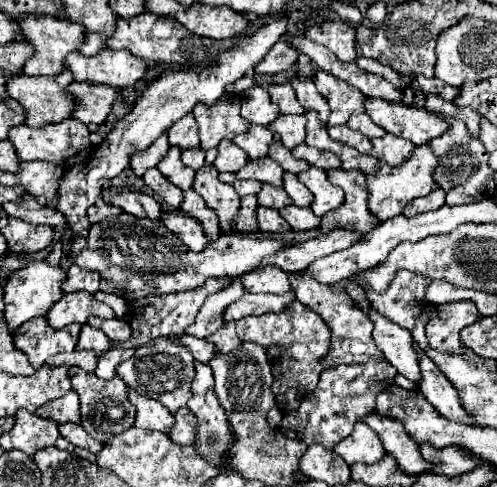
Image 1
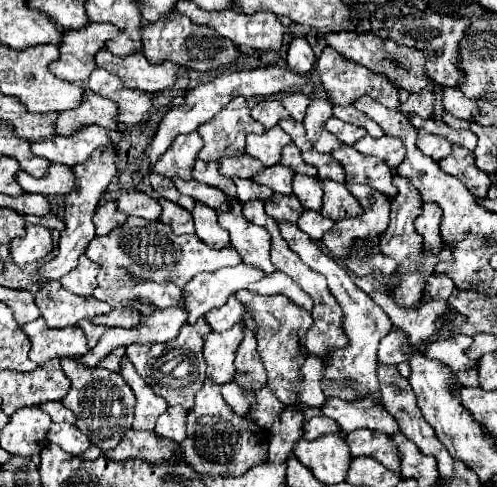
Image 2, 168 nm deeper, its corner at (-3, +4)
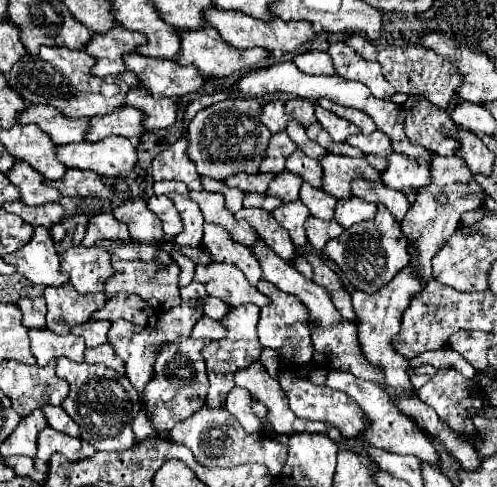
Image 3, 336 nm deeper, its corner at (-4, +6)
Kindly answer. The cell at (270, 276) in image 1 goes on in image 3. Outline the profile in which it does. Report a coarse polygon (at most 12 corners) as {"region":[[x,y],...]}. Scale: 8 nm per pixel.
{"region":[[261,280],[271,298],[257,326],[261,344],[281,360],[307,366],[313,358],[309,314],[297,298]]}

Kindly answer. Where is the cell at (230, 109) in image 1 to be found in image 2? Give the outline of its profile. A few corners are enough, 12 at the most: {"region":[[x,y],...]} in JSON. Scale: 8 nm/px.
{"region":[[236,96],[198,132],[208,162],[244,150],[252,120],[248,100]]}

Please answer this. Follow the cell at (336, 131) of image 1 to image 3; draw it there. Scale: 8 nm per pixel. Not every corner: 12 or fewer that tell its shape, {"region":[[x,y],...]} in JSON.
{"region":[[315,106],[317,122],[335,142],[361,132],[345,118]]}

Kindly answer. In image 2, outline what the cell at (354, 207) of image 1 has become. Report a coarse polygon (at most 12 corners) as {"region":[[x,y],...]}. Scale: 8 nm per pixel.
{"region":[[364,184],[346,188],[362,214],[336,220],[322,236],[350,272],[392,272],[378,250],[390,198]]}

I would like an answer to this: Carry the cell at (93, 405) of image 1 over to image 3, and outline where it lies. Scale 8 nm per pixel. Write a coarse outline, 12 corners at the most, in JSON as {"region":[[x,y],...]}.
{"region":[[57,360],[61,408],[95,450],[135,444],[139,392],[101,364]]}

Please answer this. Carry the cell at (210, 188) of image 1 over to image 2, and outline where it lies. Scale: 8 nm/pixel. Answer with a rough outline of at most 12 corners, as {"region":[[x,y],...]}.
{"region":[[238,198],[216,210],[246,264],[272,274],[270,236],[246,220]]}

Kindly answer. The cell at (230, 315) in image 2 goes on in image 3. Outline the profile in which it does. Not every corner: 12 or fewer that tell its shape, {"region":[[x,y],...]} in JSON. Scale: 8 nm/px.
{"region":[[203,316],[191,336],[221,340],[225,328],[217,320]]}

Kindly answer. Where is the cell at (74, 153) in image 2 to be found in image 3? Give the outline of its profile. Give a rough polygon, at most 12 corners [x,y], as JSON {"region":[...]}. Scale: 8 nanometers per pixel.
{"region":[[121,136],[59,146],[67,168],[101,176],[135,170],[137,148]]}

